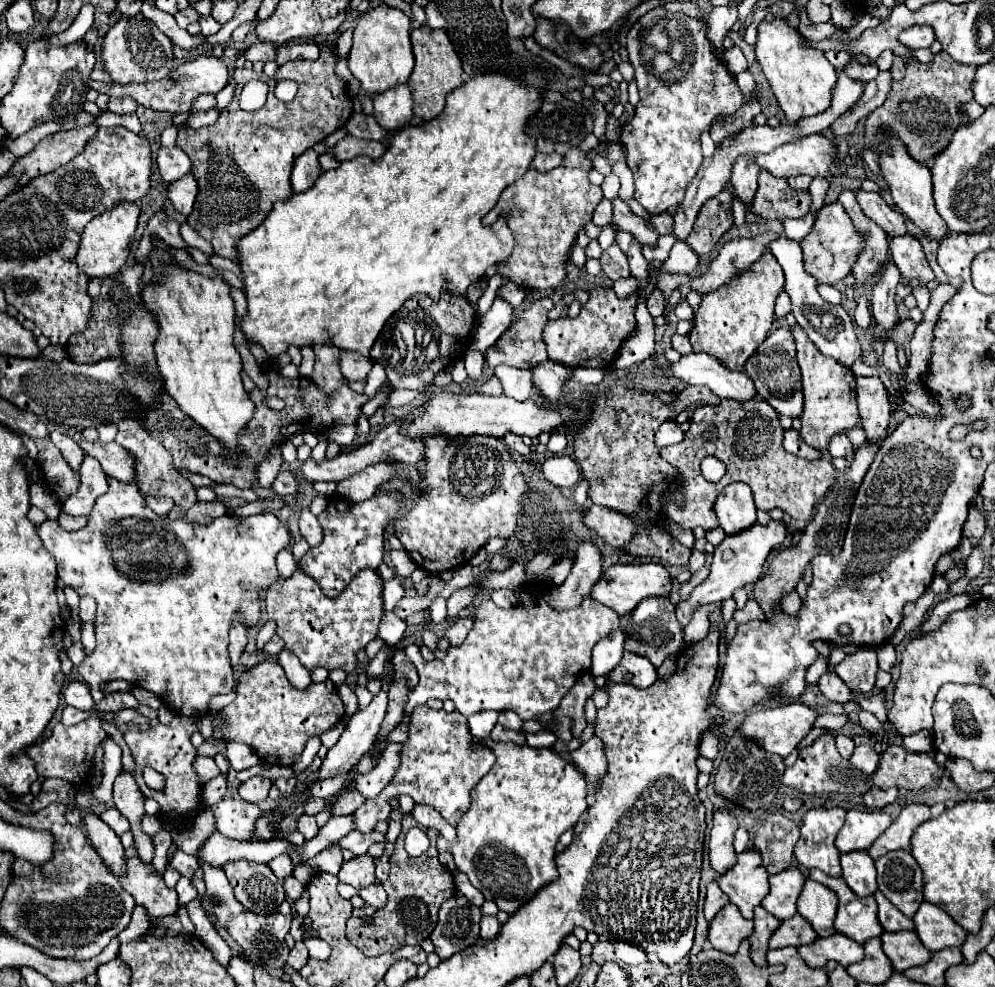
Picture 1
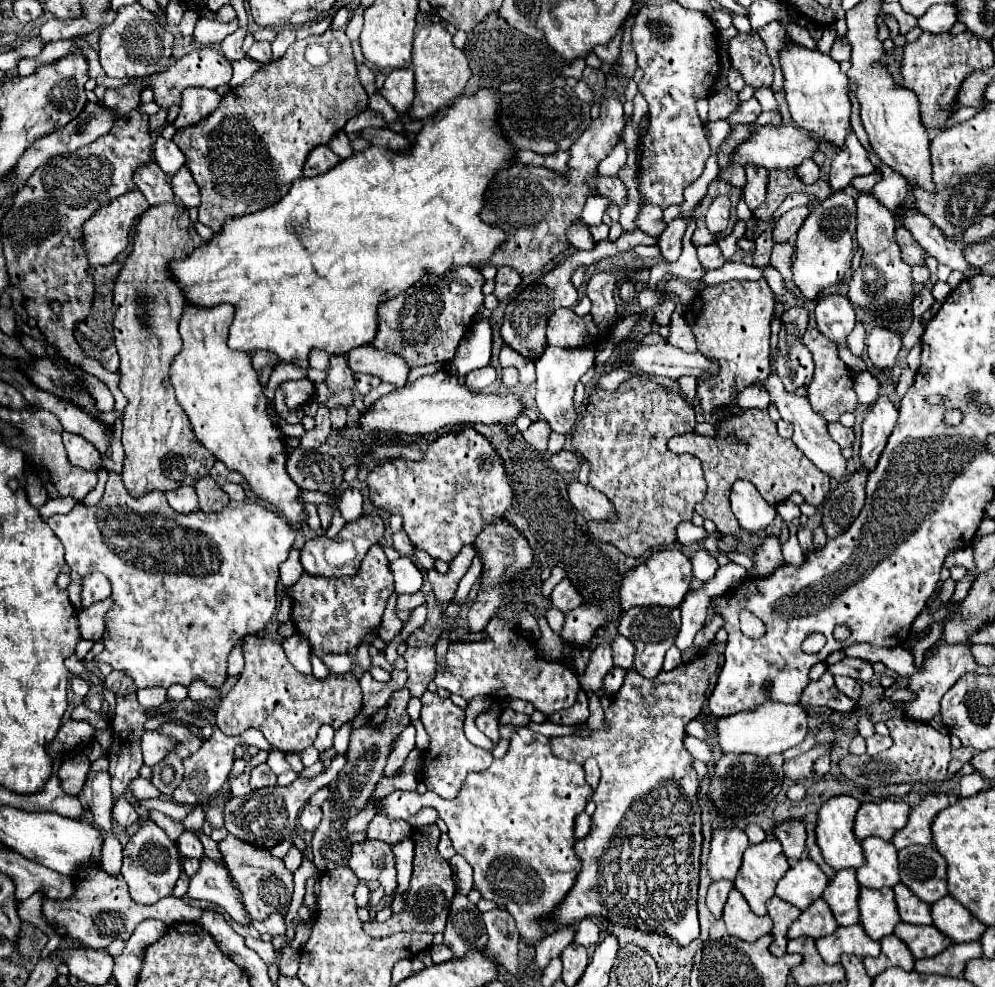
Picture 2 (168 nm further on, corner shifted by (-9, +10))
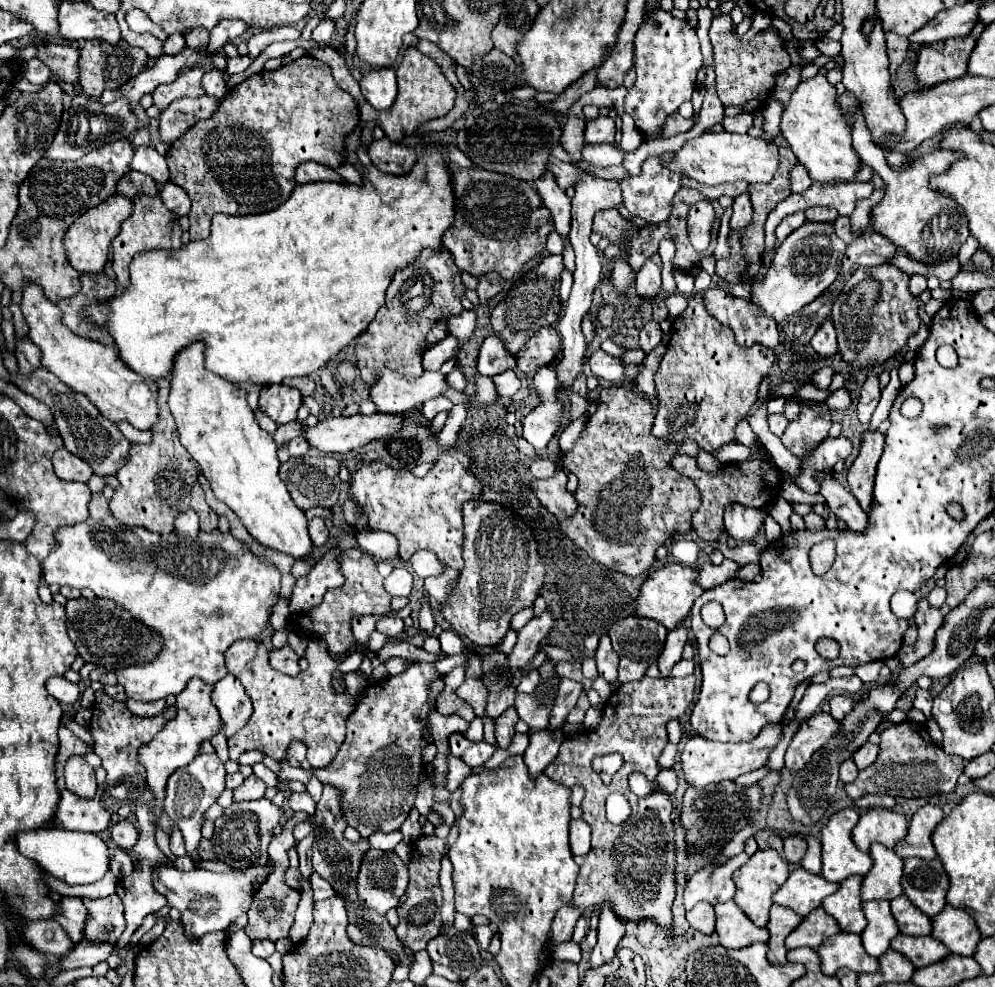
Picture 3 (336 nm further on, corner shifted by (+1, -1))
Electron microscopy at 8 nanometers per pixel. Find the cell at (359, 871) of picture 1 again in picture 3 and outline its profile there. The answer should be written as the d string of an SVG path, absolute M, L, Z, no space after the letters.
M368 849L360 863L356 891L364 907L384 915L398 905L408 885L408 869L396 853Z

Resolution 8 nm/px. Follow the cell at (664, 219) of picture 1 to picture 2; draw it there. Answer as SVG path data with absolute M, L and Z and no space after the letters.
M644 204L636 216L636 228L648 236L658 238L666 228L666 224L662 222L662 210L654 208L652 204Z

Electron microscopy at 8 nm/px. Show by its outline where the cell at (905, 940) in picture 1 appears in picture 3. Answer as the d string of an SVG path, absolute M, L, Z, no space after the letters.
M898 933L890 945L894 951L908 957L914 963L914 967L926 967L936 961L942 961L944 955L948 953L948 949L930 935L928 937L910 937L910 935Z

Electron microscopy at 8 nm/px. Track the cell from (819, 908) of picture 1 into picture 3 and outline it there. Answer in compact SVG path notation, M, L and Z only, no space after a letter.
M848 877L840 883L838 891L822 901L824 911L836 919L844 933L862 933L866 927L864 913L860 909L860 883L862 877Z

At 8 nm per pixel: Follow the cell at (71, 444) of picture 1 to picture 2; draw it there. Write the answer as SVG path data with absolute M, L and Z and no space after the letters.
M64 432L62 436L64 436L64 446L66 446L66 452L68 452L70 464L84 468L84 470L94 470L94 472L98 468L102 468L100 452L88 440L74 436L74 434L68 434L68 432Z

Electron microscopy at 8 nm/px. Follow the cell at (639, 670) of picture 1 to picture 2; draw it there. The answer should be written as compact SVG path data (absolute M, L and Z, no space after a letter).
M616 636L612 640L612 652L614 652L614 666L620 668L630 668L630 662L634 660L634 646L630 644L630 640L626 640L624 636Z

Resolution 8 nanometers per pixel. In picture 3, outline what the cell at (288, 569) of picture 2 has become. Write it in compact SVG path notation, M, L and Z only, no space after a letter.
M280 597L278 603L276 603L276 607L274 607L274 611L272 611L270 623L272 623L274 629L280 629L280 627L284 627L288 623L288 617L290 617L290 605L288 605L286 599Z

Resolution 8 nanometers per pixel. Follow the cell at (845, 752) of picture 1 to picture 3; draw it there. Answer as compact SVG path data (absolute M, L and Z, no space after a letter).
M846 759L842 765L840 765L840 781L848 783L848 781L854 781L858 775L858 767L854 765L852 759Z

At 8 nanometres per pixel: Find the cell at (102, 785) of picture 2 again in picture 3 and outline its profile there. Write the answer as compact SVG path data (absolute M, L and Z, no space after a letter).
M72 755L66 761L66 787L82 797L82 799L92 799L92 795L96 795L96 777L94 777L94 769L80 757L80 755Z

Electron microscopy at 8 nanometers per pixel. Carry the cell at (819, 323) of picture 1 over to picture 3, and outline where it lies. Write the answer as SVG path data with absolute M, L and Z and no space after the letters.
M832 319L824 321L824 325L814 333L810 345L820 357L830 357L838 351L838 341L836 341L836 329L832 327Z

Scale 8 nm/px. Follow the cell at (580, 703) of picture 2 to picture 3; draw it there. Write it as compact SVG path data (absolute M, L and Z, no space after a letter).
M558 727L556 731L536 731L530 733L530 745L524 753L524 763L528 765L530 777L540 775L548 763L552 763L558 755L558 747L564 741L564 731Z

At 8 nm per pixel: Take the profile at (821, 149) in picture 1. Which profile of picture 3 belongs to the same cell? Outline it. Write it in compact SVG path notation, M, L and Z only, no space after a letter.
M722 131L722 133L702 133L700 137L686 141L684 147L676 153L674 161L670 163L670 169L706 185L720 185L734 183L740 179L746 183L770 183L778 165L780 165L778 147L772 141Z

